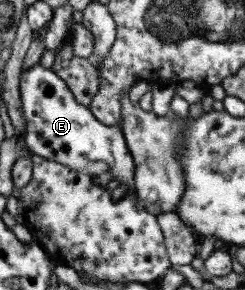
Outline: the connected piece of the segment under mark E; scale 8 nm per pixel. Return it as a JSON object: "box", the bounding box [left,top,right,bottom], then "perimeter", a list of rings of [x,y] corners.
{"box":[19,64,134,191],"perimeter":[[[35,64],[23,70],[19,79],[22,116],[25,120],[25,134],[21,138],[31,154],[94,177],[102,172],[110,172],[113,185],[126,184],[127,191],[134,191],[133,158],[119,125],[106,126],[98,122],[86,106],[74,101],[66,84],[51,69]]]}

